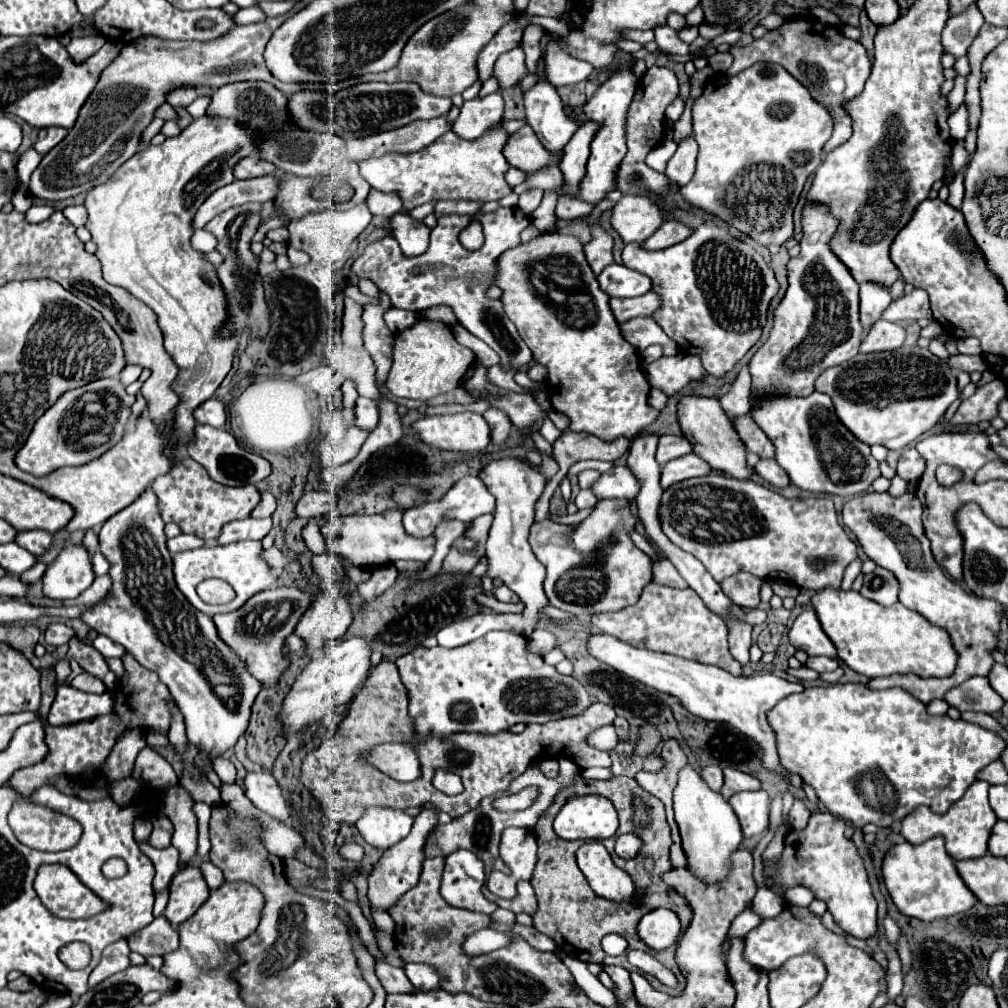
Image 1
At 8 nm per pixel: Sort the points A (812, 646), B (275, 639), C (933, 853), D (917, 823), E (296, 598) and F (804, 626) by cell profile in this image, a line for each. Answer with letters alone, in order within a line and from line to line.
A F
B E
C
D

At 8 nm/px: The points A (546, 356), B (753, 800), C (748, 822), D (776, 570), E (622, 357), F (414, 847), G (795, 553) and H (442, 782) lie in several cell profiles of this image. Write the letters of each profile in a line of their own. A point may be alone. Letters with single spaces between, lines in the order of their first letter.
A E
B C
D G
F
H

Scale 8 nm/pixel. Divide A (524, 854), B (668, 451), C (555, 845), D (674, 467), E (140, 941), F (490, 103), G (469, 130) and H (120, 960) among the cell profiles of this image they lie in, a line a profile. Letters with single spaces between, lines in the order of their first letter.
A
B
C
D
E
F G
H

